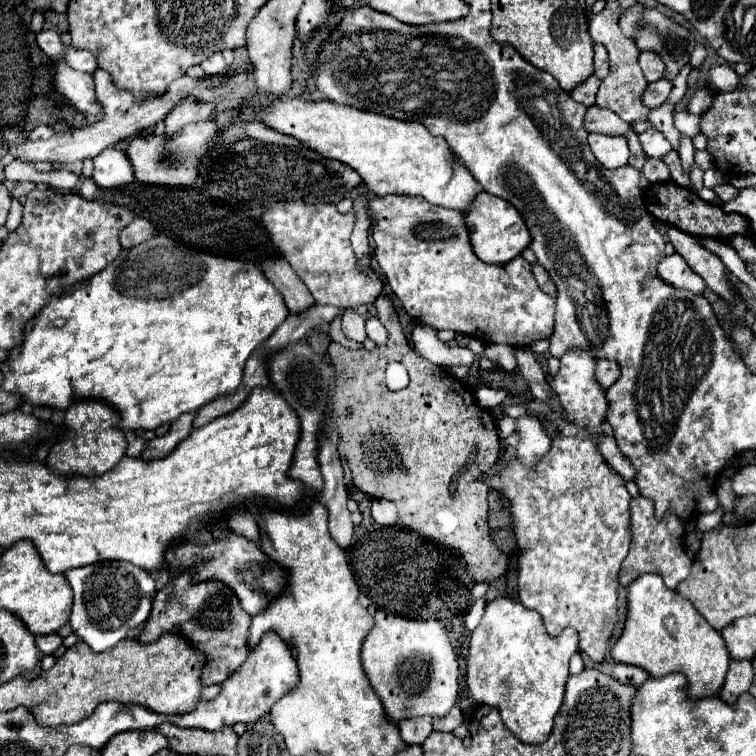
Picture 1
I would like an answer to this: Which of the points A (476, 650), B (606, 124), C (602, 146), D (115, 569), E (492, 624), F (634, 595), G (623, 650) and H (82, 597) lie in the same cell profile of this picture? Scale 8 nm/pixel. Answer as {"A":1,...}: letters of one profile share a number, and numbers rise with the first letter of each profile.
{"A":1,"B":2,"C":3,"D":4,"E":1,"F":5,"G":5,"H":4}

